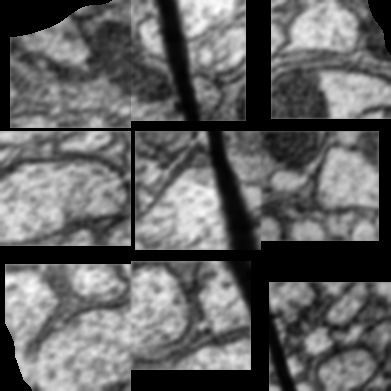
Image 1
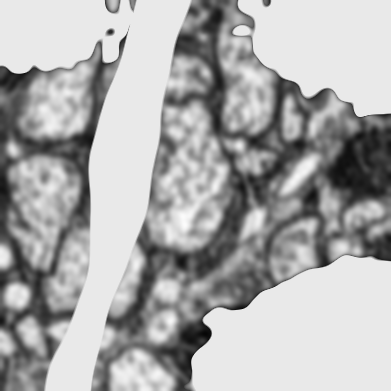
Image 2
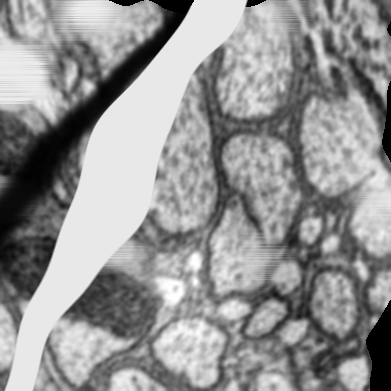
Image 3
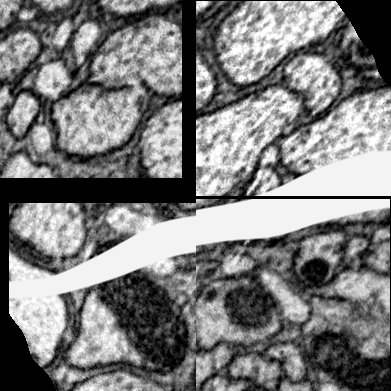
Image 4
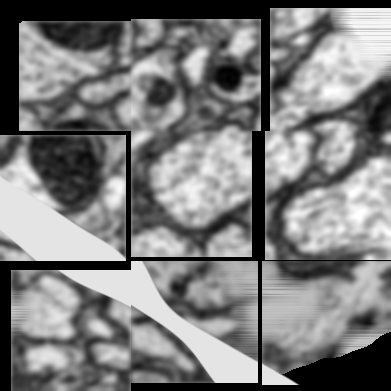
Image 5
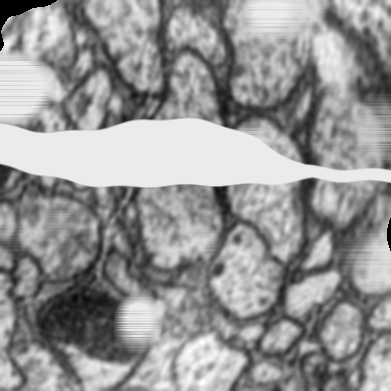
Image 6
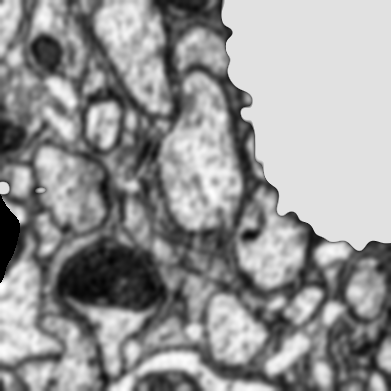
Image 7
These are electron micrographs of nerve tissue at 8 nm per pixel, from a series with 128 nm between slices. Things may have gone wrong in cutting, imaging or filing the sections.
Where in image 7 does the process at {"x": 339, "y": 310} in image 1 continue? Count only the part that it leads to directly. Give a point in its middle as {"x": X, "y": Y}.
{"x": 302, "y": 306}

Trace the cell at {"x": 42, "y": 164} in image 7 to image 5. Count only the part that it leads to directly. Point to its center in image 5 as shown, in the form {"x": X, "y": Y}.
{"x": 150, "y": 97}

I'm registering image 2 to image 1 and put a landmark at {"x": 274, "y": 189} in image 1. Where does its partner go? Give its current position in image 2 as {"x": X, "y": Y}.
{"x": 150, "y": 324}

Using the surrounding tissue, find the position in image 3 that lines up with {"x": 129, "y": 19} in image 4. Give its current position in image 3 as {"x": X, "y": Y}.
{"x": 297, "y": 177}

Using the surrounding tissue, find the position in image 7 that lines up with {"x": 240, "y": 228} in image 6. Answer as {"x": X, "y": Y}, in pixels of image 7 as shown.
{"x": 264, "y": 191}

